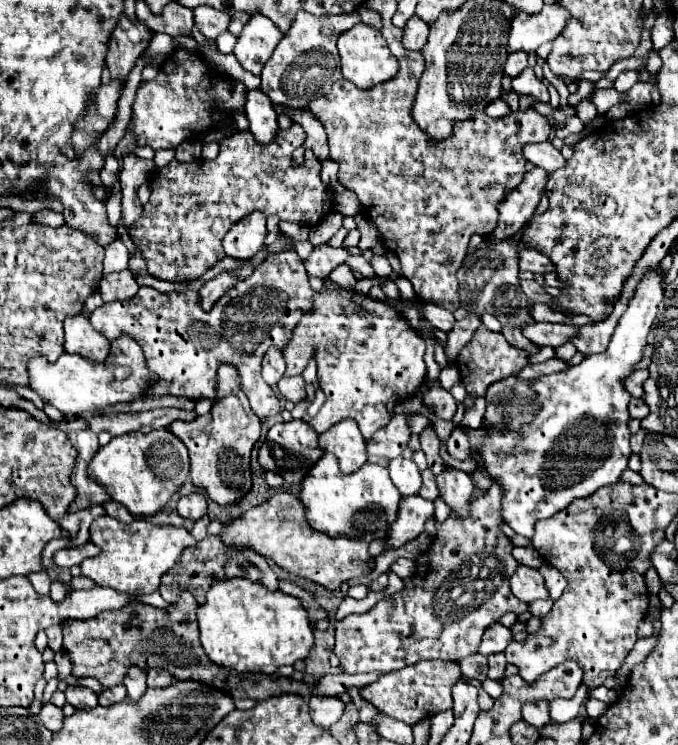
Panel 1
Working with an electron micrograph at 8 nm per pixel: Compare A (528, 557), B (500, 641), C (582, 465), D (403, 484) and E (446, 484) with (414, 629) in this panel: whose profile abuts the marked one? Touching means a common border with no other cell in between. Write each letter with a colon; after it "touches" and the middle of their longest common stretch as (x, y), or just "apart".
A: touches (514, 557)
B: touches (484, 632)
C: touches (499, 500)
D: apart
E: touches (467, 511)

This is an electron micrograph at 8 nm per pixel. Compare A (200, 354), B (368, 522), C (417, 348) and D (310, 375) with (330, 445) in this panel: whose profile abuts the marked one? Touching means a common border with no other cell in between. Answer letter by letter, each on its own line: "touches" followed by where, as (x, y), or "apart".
A: apart
B: touches (339, 463)
C: touches (351, 420)
D: apart

